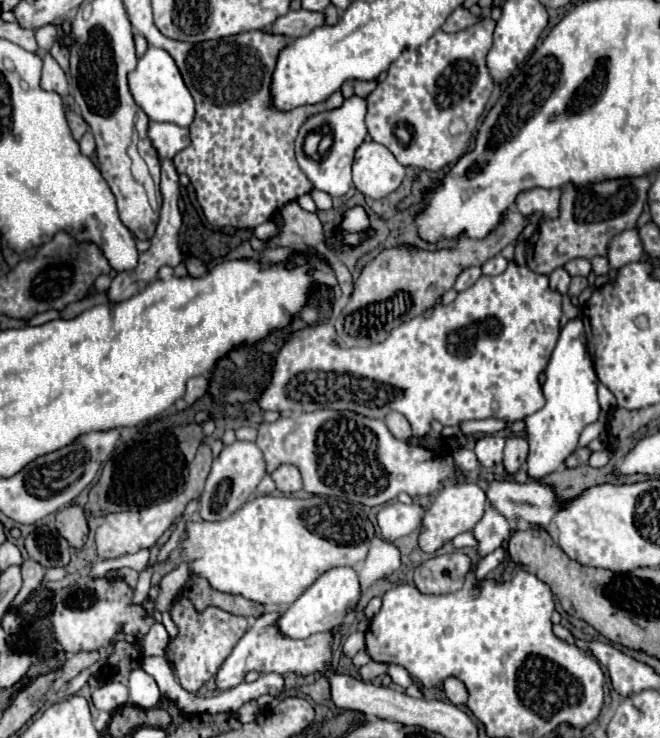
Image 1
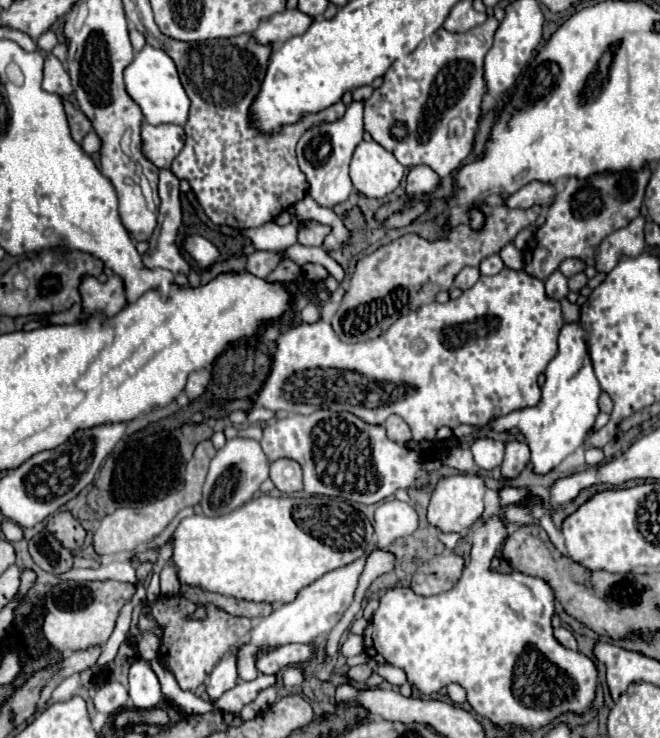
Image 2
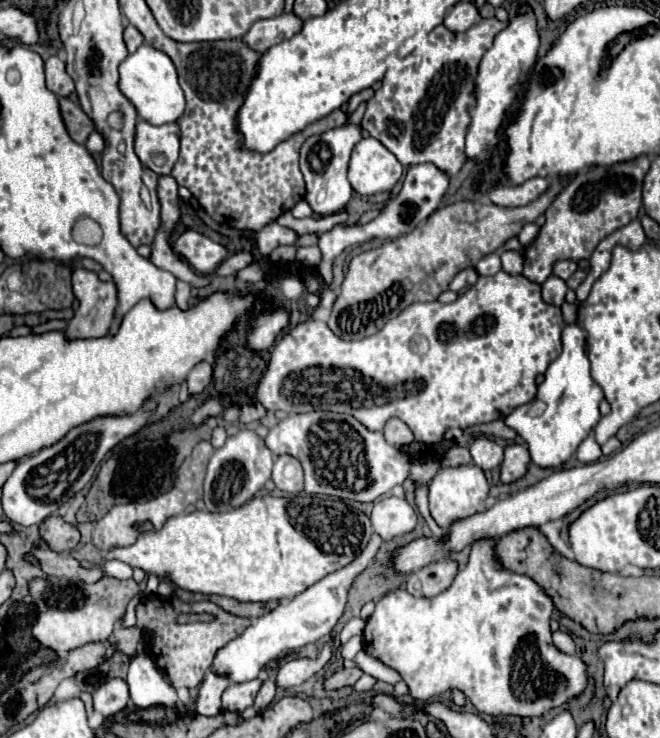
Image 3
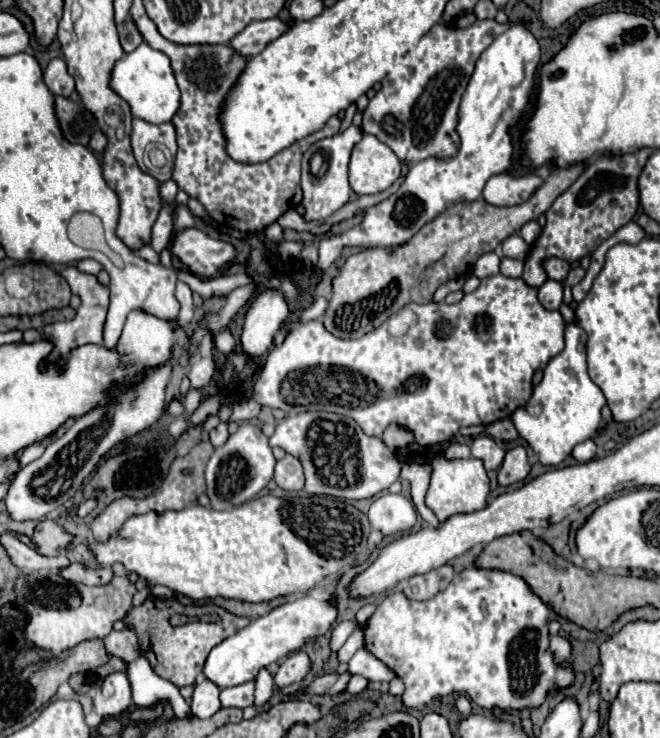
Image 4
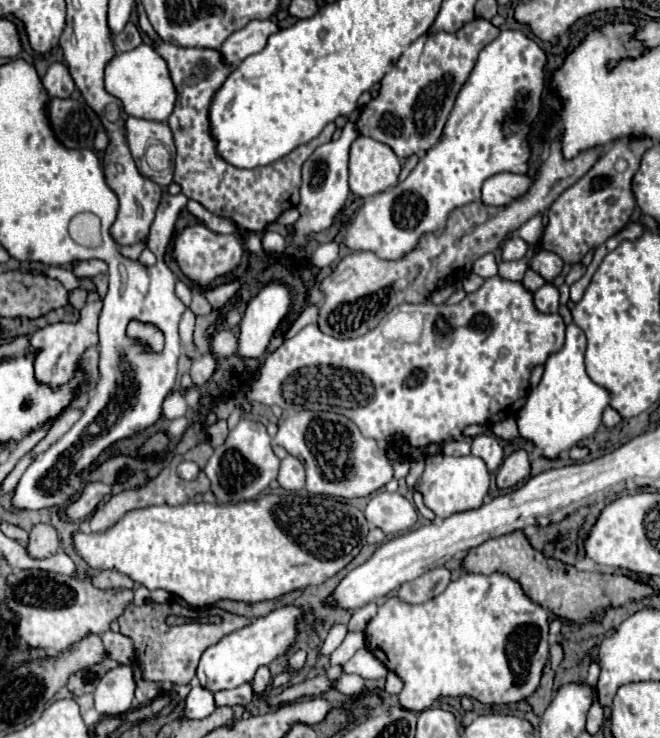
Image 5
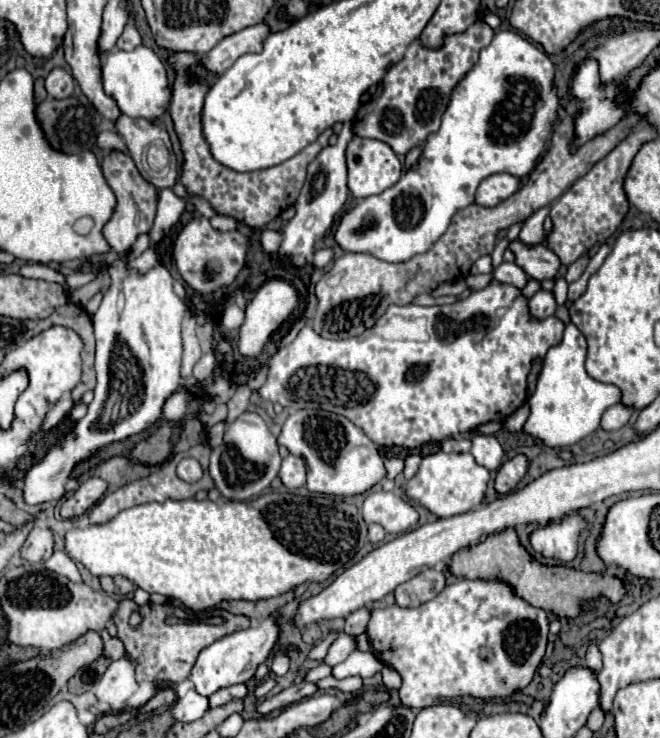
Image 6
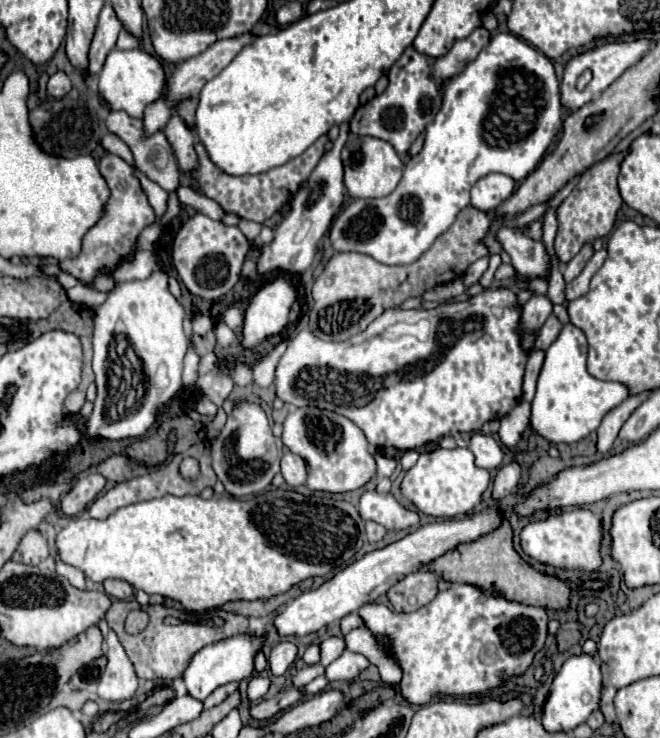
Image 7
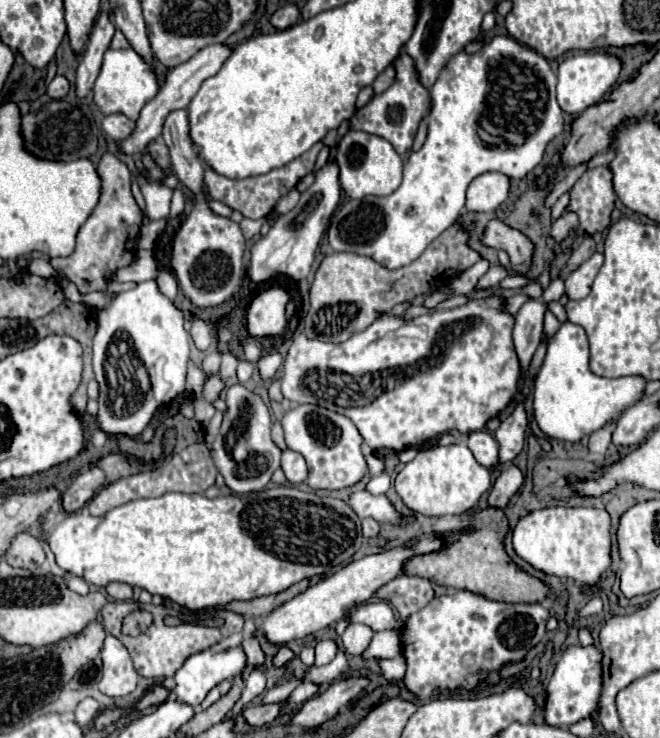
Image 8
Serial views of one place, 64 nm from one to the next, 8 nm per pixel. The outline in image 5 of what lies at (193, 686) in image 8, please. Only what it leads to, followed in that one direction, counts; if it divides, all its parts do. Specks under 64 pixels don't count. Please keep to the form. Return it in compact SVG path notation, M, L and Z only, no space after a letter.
M288 604L284 608L272 610L268 616L252 620L252 624L244 626L242 630L236 630L224 636L218 644L210 646L202 654L198 670L196 670L200 684L212 692L218 692L226 688L236 688L244 682L252 682L260 666L268 666L272 660L286 654L294 646L298 638L298 624L302 620L304 620L302 608L296 604Z

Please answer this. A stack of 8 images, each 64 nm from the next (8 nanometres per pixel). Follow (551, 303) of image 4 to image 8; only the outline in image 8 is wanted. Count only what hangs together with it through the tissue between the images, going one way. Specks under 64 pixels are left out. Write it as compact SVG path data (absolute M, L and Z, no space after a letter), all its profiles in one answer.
M528 300L520 312L516 314L516 324L514 324L514 346L522 364L522 374L520 374L520 388L522 380L526 376L526 368L530 364L532 354L536 352L540 340L542 340L542 324L544 324L544 314L548 306L546 302L540 300Z

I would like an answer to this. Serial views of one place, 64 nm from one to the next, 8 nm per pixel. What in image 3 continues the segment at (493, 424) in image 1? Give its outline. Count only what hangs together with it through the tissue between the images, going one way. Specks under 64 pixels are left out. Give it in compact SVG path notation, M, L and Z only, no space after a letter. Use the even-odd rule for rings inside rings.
M568 324L562 330L562 352L560 356L550 362L544 382L538 386L536 400L516 408L512 414L504 418L506 426L514 428L528 444L532 462L540 468L558 468L562 466L586 440L592 428L600 420L598 404L604 398L602 388L594 382L588 370L588 356L586 356L586 332L578 324ZM536 402L542 402L542 412L532 410Z

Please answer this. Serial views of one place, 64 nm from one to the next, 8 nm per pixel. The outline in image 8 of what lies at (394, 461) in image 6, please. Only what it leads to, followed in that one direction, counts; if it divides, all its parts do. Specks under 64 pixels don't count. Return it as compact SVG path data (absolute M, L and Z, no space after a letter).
M364 448L364 456L366 456L366 460L368 460L368 466L370 466L370 474L372 474L372 476L378 476L378 474L384 472L384 462L382 462L382 458L378 458L378 456L374 456L374 454L368 454L368 448Z

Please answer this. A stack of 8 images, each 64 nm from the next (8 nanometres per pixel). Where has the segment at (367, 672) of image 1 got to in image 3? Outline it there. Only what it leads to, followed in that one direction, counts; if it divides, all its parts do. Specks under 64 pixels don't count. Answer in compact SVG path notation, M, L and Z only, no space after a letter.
M340 668L336 670L330 678L326 678L326 688L344 688L344 686L352 686L360 680L364 672L360 672L360 668Z

